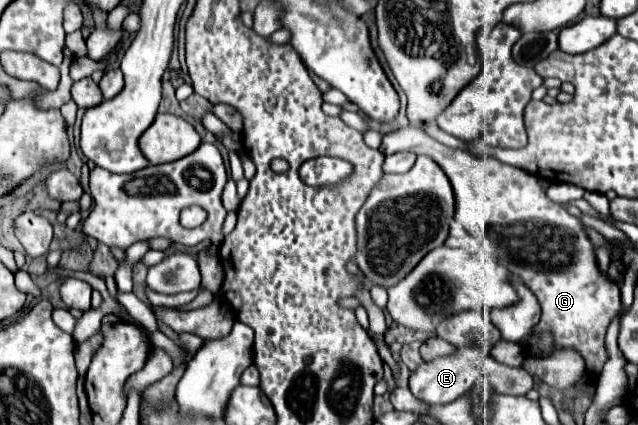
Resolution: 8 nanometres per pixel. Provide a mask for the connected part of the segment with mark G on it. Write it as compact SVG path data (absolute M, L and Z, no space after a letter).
M415 126L385 134L379 152L385 156L393 152L425 154L441 166L455 194L455 212L447 237L450 233L452 237L462 238L467 230L501 266L513 276L519 276L539 298L541 320L519 346L529 348L533 336L551 332L555 350L567 348L583 356L587 376L583 394L593 396L597 378L609 358L605 332L609 322L621 312L621 292L619 284L601 272L583 222L571 216L565 206L551 202L535 174L493 158L477 158L465 150L449 148Z

